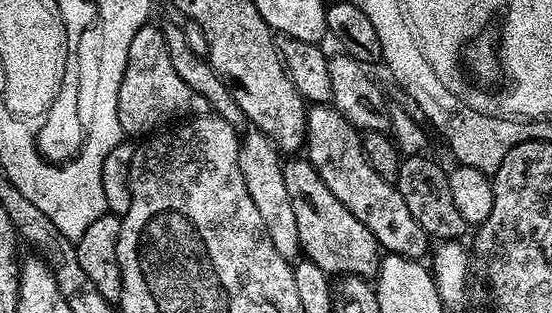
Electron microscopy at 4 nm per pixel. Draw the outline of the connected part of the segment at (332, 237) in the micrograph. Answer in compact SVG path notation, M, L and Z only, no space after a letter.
M287 159L282 162L285 188L293 203L294 218L297 219L302 256L321 267L328 275L351 274L366 279L376 276L379 270L381 247L375 236L350 213L349 210L325 187L321 175L306 159Z

